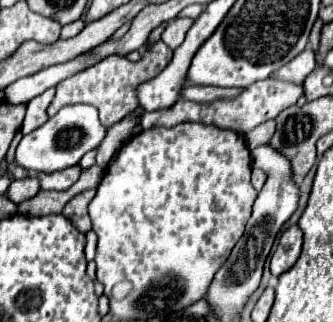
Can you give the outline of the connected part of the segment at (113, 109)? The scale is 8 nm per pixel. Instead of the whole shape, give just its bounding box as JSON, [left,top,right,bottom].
[47,42,173,128]

